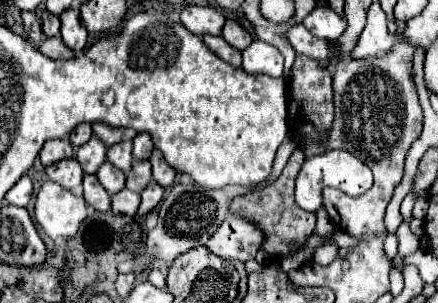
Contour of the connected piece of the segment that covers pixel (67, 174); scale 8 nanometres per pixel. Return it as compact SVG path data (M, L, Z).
M69 157L69 159L61 159L53 165L49 165L47 169L47 177L59 185L63 185L65 189L75 189L81 185L83 181L83 171L81 171L81 165L75 157Z

